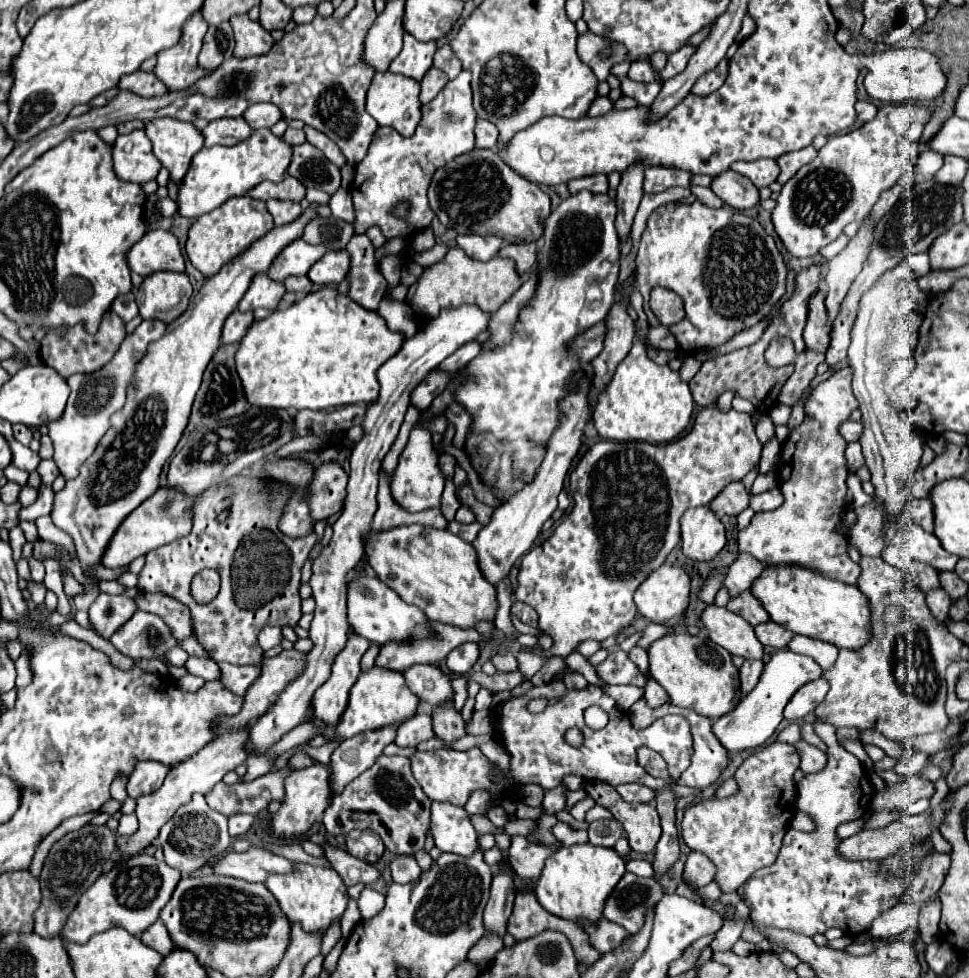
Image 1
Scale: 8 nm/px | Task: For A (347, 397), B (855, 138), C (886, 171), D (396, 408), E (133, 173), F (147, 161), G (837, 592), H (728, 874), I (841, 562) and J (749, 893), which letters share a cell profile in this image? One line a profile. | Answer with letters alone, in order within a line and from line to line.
A
B C
D
E F
G
H
I
J

